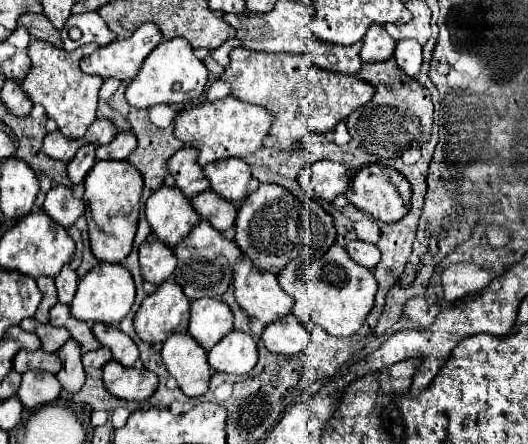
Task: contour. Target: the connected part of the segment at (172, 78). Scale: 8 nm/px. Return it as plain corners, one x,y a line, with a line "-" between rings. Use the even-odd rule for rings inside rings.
175,37
175,39
163,39
157,49
153,49
147,59
143,61
143,67
139,69
137,77
129,83
125,97
133,107
139,109
149,109
157,103
183,103
189,99
195,99
203,93
207,85
207,67
201,59
193,55
193,47
189,45
187,39

